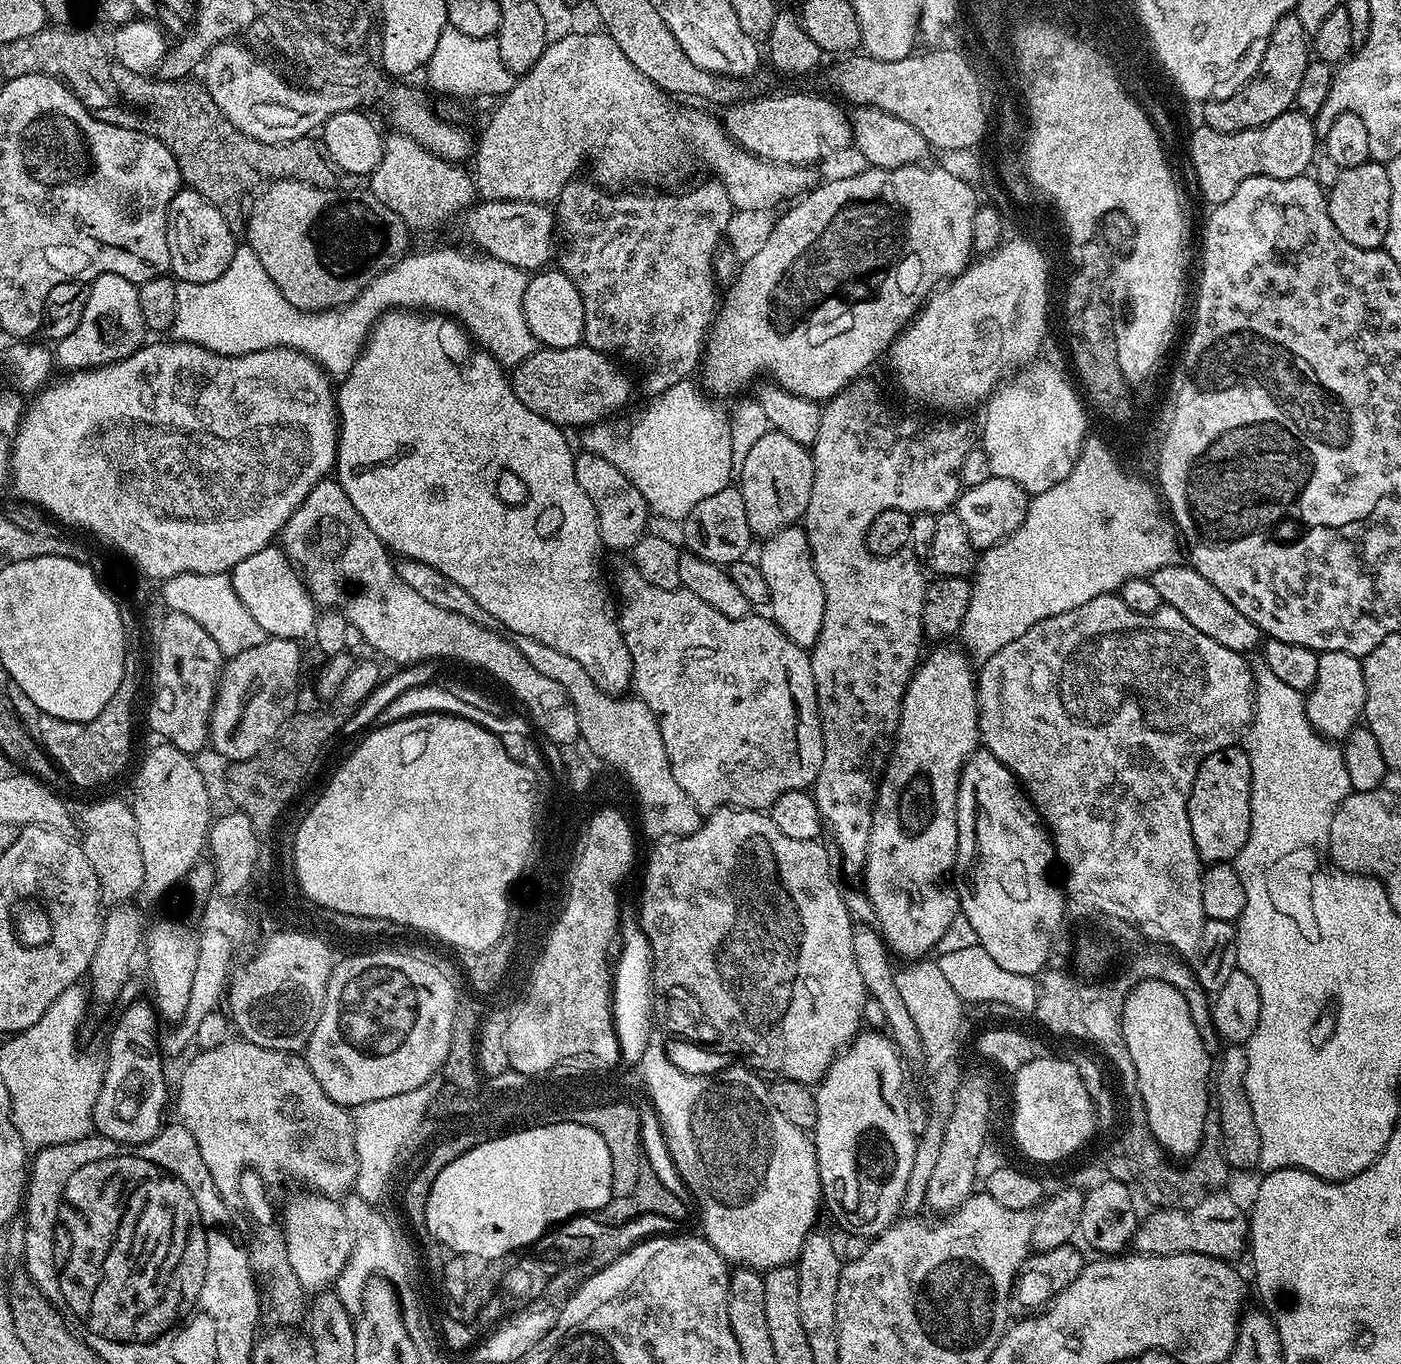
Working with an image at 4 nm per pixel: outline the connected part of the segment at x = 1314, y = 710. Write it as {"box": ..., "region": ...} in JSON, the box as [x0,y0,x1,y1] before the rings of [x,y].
{"box":[1304,652,1366,741],"region":[[[1322,652],[1318,655],[1318,678],[1314,686],[1308,689],[1304,705],[1312,725],[1321,736],[1333,741],[1343,741],[1344,737],[1361,723],[1366,702],[1366,678],[1361,657],[1342,654],[1341,652]]]}

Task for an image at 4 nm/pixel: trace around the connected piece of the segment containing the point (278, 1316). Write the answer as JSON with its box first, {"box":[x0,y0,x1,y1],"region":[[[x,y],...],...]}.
{"box":[239,1170,306,1326],"region":[[[251,1170],[245,1171],[240,1177],[239,1199],[244,1199],[244,1204],[248,1207],[248,1212],[257,1220],[264,1224],[256,1232],[252,1244],[247,1245],[248,1261],[252,1267],[252,1274],[256,1278],[258,1291],[260,1294],[260,1311],[263,1323],[268,1326],[296,1326],[305,1319],[306,1316],[306,1293],[302,1282],[298,1282],[298,1277],[294,1274],[290,1266],[290,1258],[286,1254],[284,1237],[281,1231],[272,1224],[272,1208],[268,1205],[268,1192],[264,1189],[265,1179],[259,1173]]]}

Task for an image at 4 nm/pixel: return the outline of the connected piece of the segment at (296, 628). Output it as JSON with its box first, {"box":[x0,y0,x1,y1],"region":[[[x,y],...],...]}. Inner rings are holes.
{"box":[230,546,318,642],"region":[[[269,546],[258,550],[258,554],[250,554],[250,558],[242,558],[230,575],[234,594],[250,610],[250,618],[258,622],[265,637],[300,642],[303,636],[311,637],[315,633],[318,605],[283,548]]]}

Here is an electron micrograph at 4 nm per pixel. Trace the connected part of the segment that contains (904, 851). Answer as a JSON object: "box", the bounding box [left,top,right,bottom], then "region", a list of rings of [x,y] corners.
{"box":[862,646,981,962],"region":[[[936,646],[932,653],[925,655],[923,657],[922,663],[917,667],[915,674],[912,676],[912,680],[908,684],[908,689],[904,695],[904,701],[900,707],[900,721],[898,722],[898,730],[896,731],[896,739],[892,745],[892,754],[888,758],[888,766],[884,769],[883,777],[880,781],[880,787],[876,793],[876,807],[872,810],[872,825],[870,826],[870,846],[868,847],[868,853],[866,854],[866,862],[864,863],[864,870],[862,873],[862,881],[864,880],[864,892],[868,895],[868,900],[872,903],[872,912],[876,915],[875,923],[878,925],[878,931],[883,937],[884,943],[893,953],[895,951],[898,955],[904,959],[904,962],[915,962],[919,961],[921,958],[927,957],[928,951],[947,934],[952,928],[952,923],[955,922],[956,916],[958,920],[958,913],[960,912],[960,899],[956,897],[956,890],[953,881],[950,877],[953,875],[956,866],[956,851],[958,850],[958,814],[956,813],[956,807],[958,806],[958,786],[960,785],[960,772],[964,768],[964,763],[971,758],[972,753],[977,751],[978,745],[981,743],[980,739],[980,708],[976,704],[976,682],[977,677],[974,675],[974,664],[970,659],[967,651],[961,650],[959,647],[948,648],[952,646]]]}

